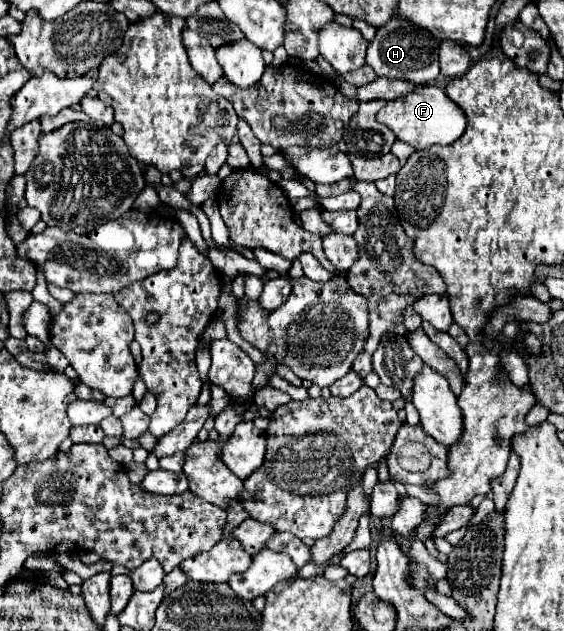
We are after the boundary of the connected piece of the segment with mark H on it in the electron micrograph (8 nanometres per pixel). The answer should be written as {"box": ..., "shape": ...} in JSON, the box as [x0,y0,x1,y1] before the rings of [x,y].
{"box":[366,19,440,85],"shape":[[[390,19],[376,31],[374,41],[368,45],[366,65],[372,67],[376,75],[392,79],[400,77],[402,81],[408,81],[412,85],[428,85],[440,73],[436,59],[438,45],[440,41],[432,39],[432,35],[428,35],[428,31],[424,31],[422,27],[412,27],[412,23],[404,23],[404,19]]]}

